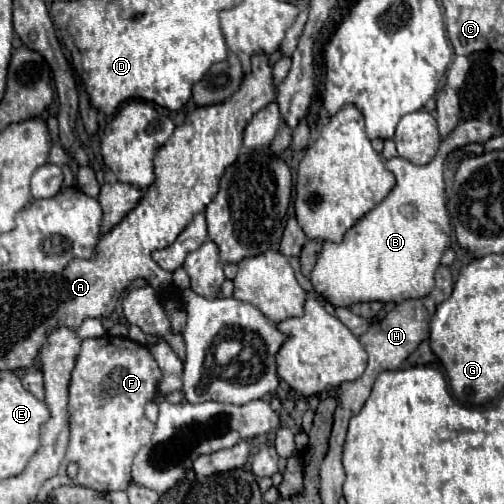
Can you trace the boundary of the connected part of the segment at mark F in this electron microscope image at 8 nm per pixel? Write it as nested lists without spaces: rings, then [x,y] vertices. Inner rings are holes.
[[[101,336],[81,342],[75,368],[69,382],[69,446],[59,472],[63,484],[99,484],[101,492],[127,490],[131,484],[131,464],[141,446],[149,444],[155,424],[143,414],[143,406],[157,394],[157,380],[161,372],[149,350],[129,338]],[[75,462],[79,476],[71,482],[65,468]]]

